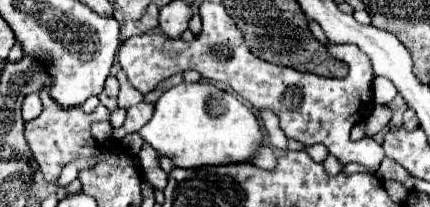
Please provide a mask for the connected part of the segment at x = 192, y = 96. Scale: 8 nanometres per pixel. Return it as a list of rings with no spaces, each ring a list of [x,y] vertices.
[[[182,82],[166,90],[156,102],[154,116],[138,134],[146,144],[156,148],[160,156],[172,158],[180,168],[250,160],[252,152],[262,144],[260,126],[252,110],[234,94],[202,82]]]

